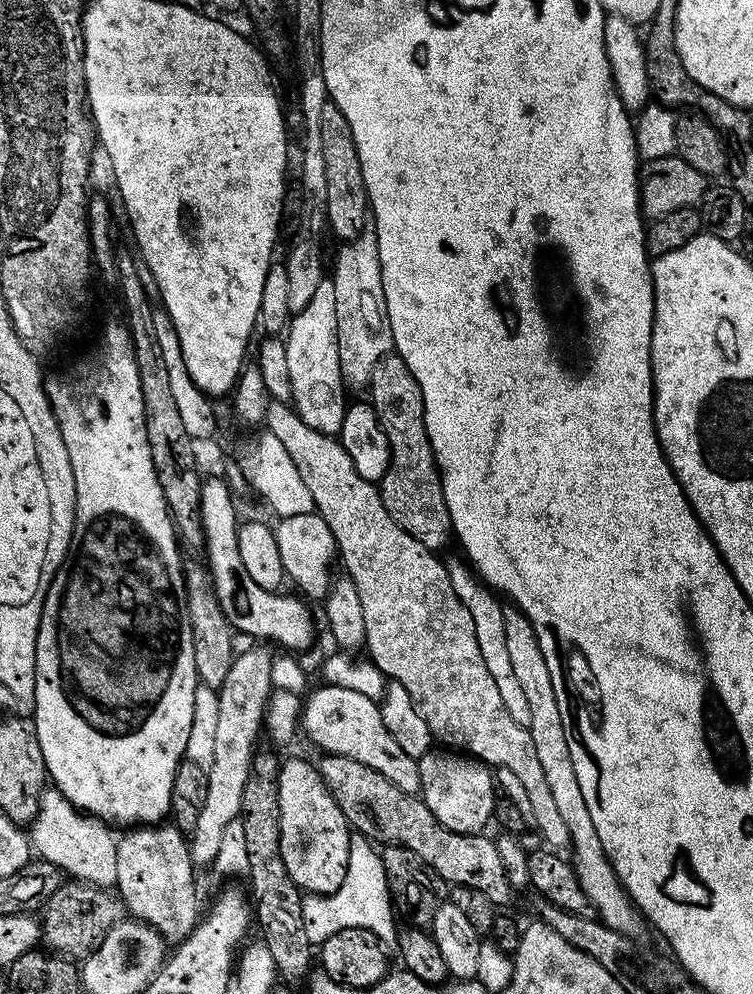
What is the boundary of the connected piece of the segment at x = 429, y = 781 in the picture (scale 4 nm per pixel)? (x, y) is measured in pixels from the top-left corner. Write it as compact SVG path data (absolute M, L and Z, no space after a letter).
M431 748L417 759L417 768L421 799L447 829L477 835L493 819L498 803L496 783L483 761L448 748Z

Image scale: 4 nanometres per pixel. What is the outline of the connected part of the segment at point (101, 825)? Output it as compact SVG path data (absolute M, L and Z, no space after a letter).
M45 790L40 795L40 812L30 825L30 839L35 855L58 866L65 877L111 889L118 874L117 837L111 831L105 821L81 812L61 792Z

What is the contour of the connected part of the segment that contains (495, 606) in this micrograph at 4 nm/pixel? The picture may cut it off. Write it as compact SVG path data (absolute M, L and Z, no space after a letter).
M463 559L460 560L447 565L450 582L454 586L454 594L458 594L462 606L466 606L470 610L470 618L474 618L474 635L478 637L478 650L482 650L482 658L498 686L498 694L506 706L506 711L510 713L510 718L514 718L514 722L518 722L518 726L528 728L530 726L530 709L526 706L526 697L524 697L521 684L518 683L518 677L515 676L514 670L510 666L510 653L506 650L504 608L496 601L497 593L483 583Z

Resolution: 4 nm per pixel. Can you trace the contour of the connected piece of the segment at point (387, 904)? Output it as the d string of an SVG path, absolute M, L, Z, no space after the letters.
M352 838L348 842L348 869L342 886L327 894L308 894L303 897L302 914L306 933L312 942L330 938L343 928L365 928L377 936L385 946L395 945L398 924L392 921L394 901L388 891L388 879L384 873L384 857L377 845L367 838Z

